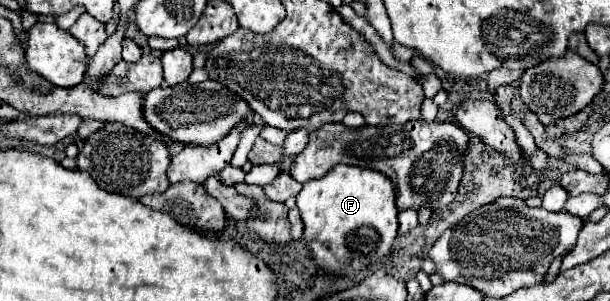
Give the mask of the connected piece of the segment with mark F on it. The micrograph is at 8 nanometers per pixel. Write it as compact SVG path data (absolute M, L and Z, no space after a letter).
M337 165L321 179L311 179L303 185L297 195L297 207L303 219L303 239L307 243L307 251L313 257L315 265L327 273L337 277L349 277L377 263L385 255L391 253L393 241L399 231L397 209L395 209L395 189L393 183L373 169L353 167L353 165Z

